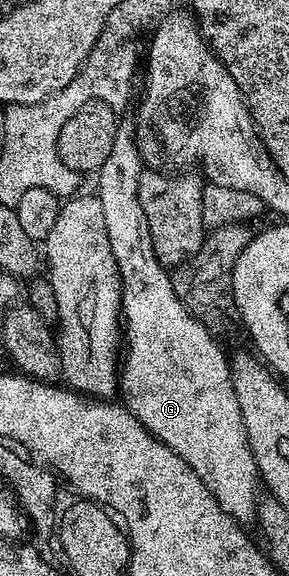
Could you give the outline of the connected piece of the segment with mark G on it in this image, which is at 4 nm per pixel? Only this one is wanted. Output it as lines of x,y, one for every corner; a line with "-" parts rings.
122,120
117,127
117,134
115,135
115,143
111,143
111,155
107,155
107,160
104,161
103,167
98,169
95,174
95,180
97,180
97,189
95,189
95,196
99,199
99,207
103,207
103,219
107,223
107,239
111,239
111,255
115,259
115,267
117,268
117,275
121,280
121,320
123,322
123,356
120,358
119,361
119,397
120,400
123,402
126,409
128,409
129,413
135,417
143,425
148,433
151,436
157,438
157,440
162,441
164,445
167,446
171,451
175,451
175,455
179,455
179,459
183,459
183,463
187,463
187,467
191,467
191,471
195,471
195,475
199,475
199,479
203,481
205,486
207,487
207,491
211,493
213,498
219,503
219,507
221,510
224,511
228,517
233,518
234,521
237,522
238,525
245,527
248,526
248,521
251,522
256,518
257,515
257,502
259,500
259,492
257,493
257,485
259,489
259,474
257,471
257,464
255,463
255,459
253,458
253,452
251,451
251,447
249,446
249,440
247,439
247,435
245,434
245,428
243,427
243,417
241,412
239,411
239,401
235,399
235,393
233,391
233,381
229,378
229,364
227,362
227,355
225,357
224,353
217,347
216,343
213,341
215,340
214,334
210,333
208,329
205,328
204,325
201,324
200,321
194,319
189,313
189,310
186,309
185,303
182,297
182,294
179,292
178,286
177,289
173,286
173,281
169,278
170,270
159,263
159,259
155,255
155,247
151,243
151,231
147,231
147,217
143,215
143,205
139,203
139,179
141,178
141,174
143,172
143,162
141,159
141,152
137,150
137,139
135,136
135,125
132,120
125,121

